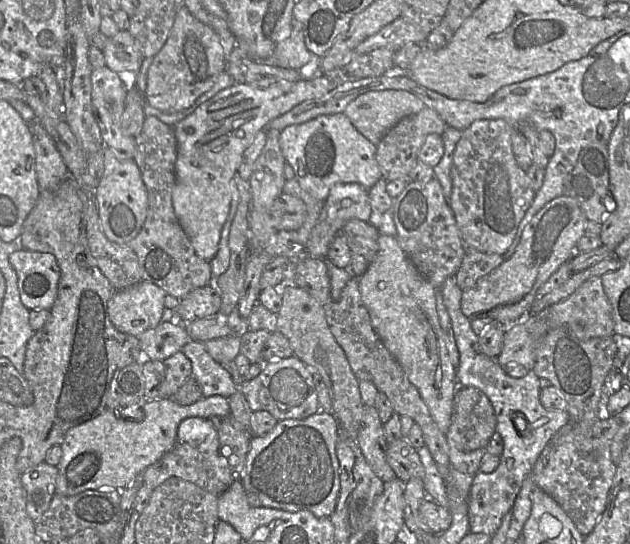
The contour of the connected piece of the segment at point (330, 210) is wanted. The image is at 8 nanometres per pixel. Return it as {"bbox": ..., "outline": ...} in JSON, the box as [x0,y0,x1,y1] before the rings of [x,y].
{"bbox":[305,183,372,259],"outline":[[[337,183],[329,191],[320,219],[305,246],[307,256],[324,259],[342,227],[352,219],[368,222],[372,213],[368,190],[358,183]]]}

